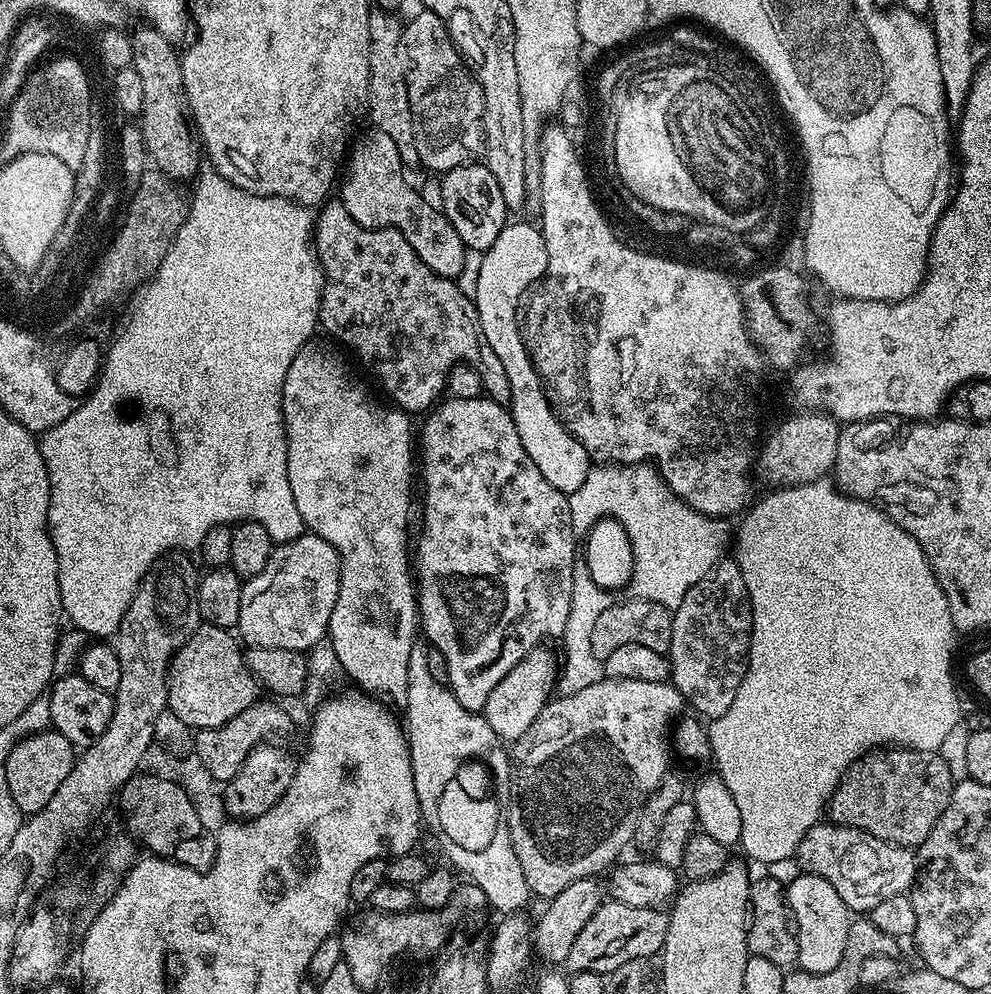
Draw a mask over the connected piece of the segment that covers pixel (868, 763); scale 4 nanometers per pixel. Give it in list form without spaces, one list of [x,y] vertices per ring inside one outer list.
[[[888,746],[883,750],[868,752],[846,769],[830,801],[830,816],[832,812],[831,819],[837,824],[849,824],[852,828],[874,834],[874,838],[882,838],[891,844],[901,844],[903,848],[915,849],[923,844],[930,830],[934,830],[938,818],[942,818],[952,797],[953,787],[950,766],[946,766],[946,762],[942,762],[937,753]]]

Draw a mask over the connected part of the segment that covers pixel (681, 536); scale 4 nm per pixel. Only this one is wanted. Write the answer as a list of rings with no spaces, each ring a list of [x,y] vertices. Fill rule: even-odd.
[[[605,463],[596,466],[589,471],[586,482],[578,486],[568,496],[570,506],[570,518],[572,519],[572,531],[577,534],[588,534],[599,520],[609,516],[619,527],[626,530],[630,538],[632,553],[636,559],[636,566],[630,581],[631,595],[637,600],[649,600],[650,602],[662,602],[662,606],[675,609],[686,598],[690,586],[694,582],[702,582],[706,574],[715,564],[725,559],[727,550],[734,540],[734,528],[727,519],[718,516],[707,516],[698,510],[694,510],[682,498],[668,491],[666,482],[660,477],[651,463],[642,464],[613,464]]]

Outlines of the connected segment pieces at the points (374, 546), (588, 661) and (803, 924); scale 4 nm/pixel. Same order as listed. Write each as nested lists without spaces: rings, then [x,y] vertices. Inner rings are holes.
[[[316,343],[303,344],[298,350],[298,354],[294,354],[294,362],[290,362],[290,370],[286,370],[286,382],[282,386],[284,433],[288,439],[290,494],[294,494],[294,506],[298,506],[298,514],[302,514],[305,529],[311,535],[321,536],[326,542],[330,542],[330,546],[334,546],[340,556],[340,589],[338,590],[338,598],[334,602],[334,610],[330,614],[326,636],[338,658],[342,672],[345,672],[356,683],[353,685],[357,689],[377,698],[403,702],[408,689],[406,670],[410,662],[410,650],[418,640],[418,592],[414,587],[413,573],[410,571],[410,540],[408,544],[408,511],[412,508],[412,476],[414,480],[414,424],[412,428],[411,422],[408,421],[411,420],[409,413],[403,412],[395,406],[389,406],[387,403],[384,403],[385,405],[379,404],[348,373],[348,368],[340,361],[338,353],[331,352],[330,349],[323,348],[322,345]]]
[[[583,562],[577,563],[574,570],[574,586],[570,594],[570,618],[566,618],[564,635],[564,656],[562,652],[562,663],[558,668],[558,692],[560,696],[570,696],[580,690],[586,690],[586,686],[594,686],[594,682],[605,679],[604,661],[594,658],[592,648],[592,632],[597,619],[614,603],[613,597],[605,589],[590,578],[590,570]]]
[[[805,872],[799,875],[786,888],[789,909],[798,936],[798,964],[803,971],[828,973],[838,966],[845,953],[852,921],[850,909],[842,902],[841,895],[834,890],[834,886],[824,878]]]

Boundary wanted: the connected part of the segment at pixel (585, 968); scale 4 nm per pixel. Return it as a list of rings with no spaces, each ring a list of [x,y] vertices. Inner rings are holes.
[[[609,899],[601,903],[598,910],[594,910],[594,918],[582,926],[578,938],[574,938],[574,946],[570,946],[570,954],[566,961],[569,973],[574,972],[599,972],[607,974],[613,972],[618,966],[622,966],[631,960],[643,960],[652,958],[659,953],[664,946],[666,930],[668,929],[668,912],[660,908],[643,908],[642,906],[626,906],[622,902]]]

